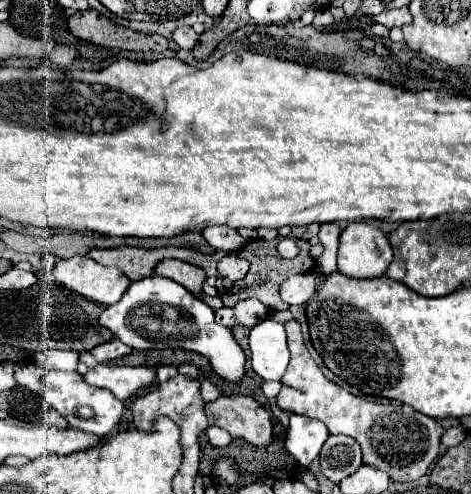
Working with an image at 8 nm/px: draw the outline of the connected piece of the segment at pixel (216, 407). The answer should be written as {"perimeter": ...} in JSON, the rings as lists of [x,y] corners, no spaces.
{"perimeter":[[[245,395],[219,397],[205,405],[209,425],[229,431],[231,437],[241,437],[251,445],[269,445],[269,413]]]}

